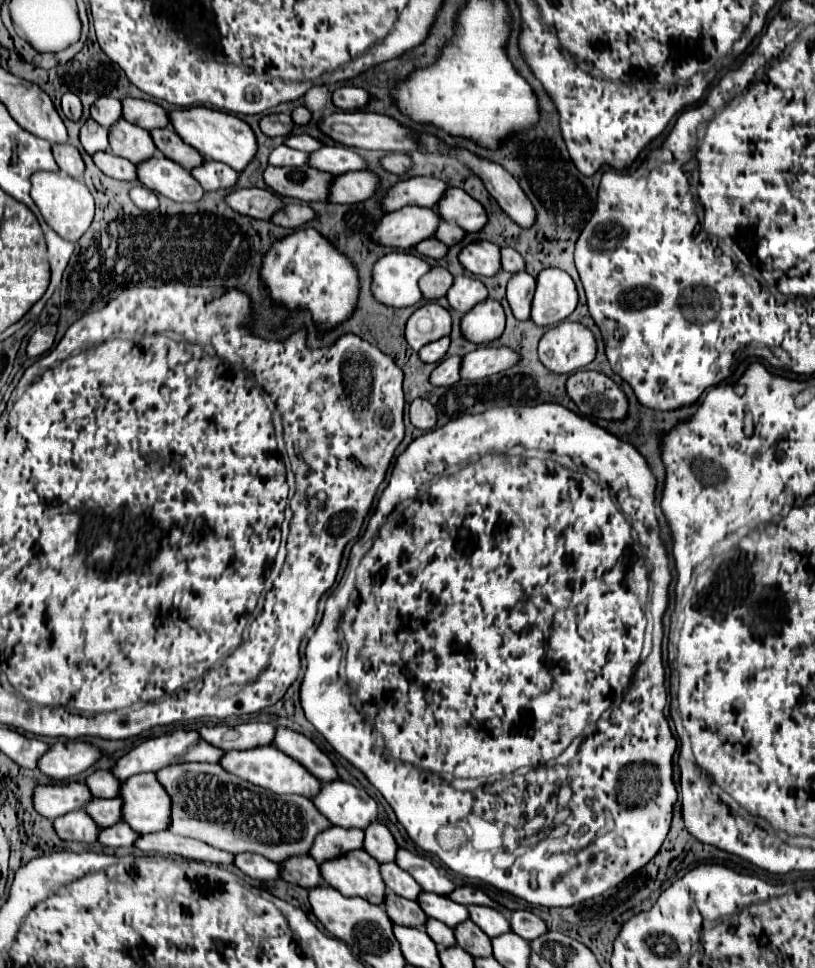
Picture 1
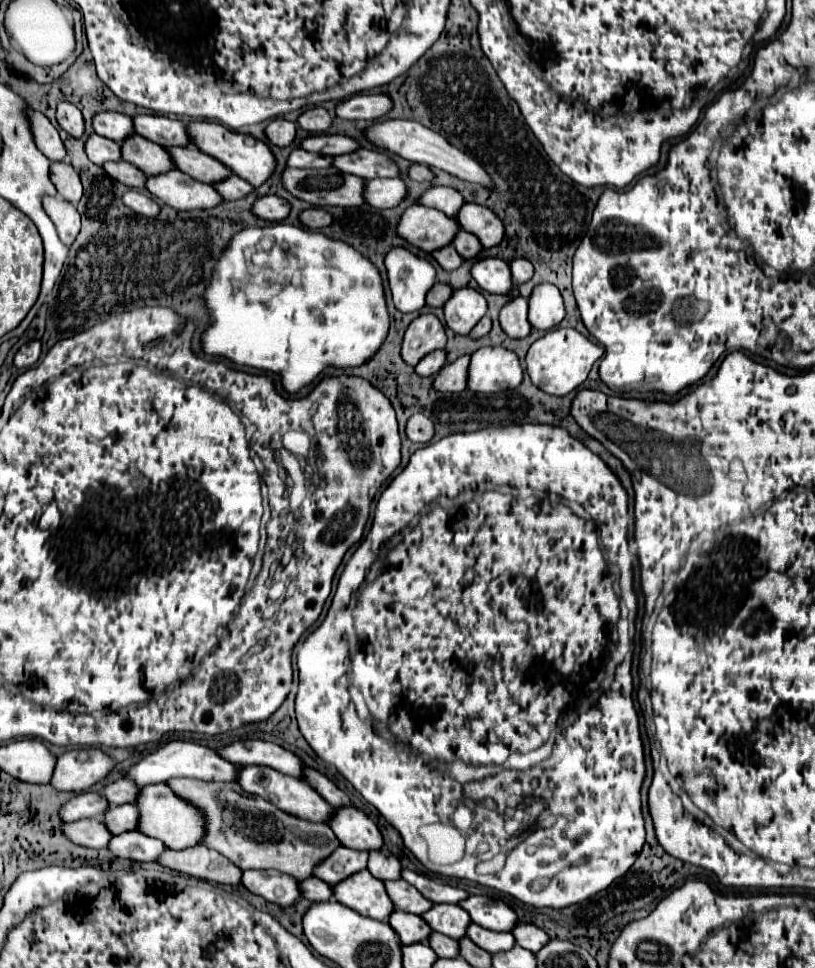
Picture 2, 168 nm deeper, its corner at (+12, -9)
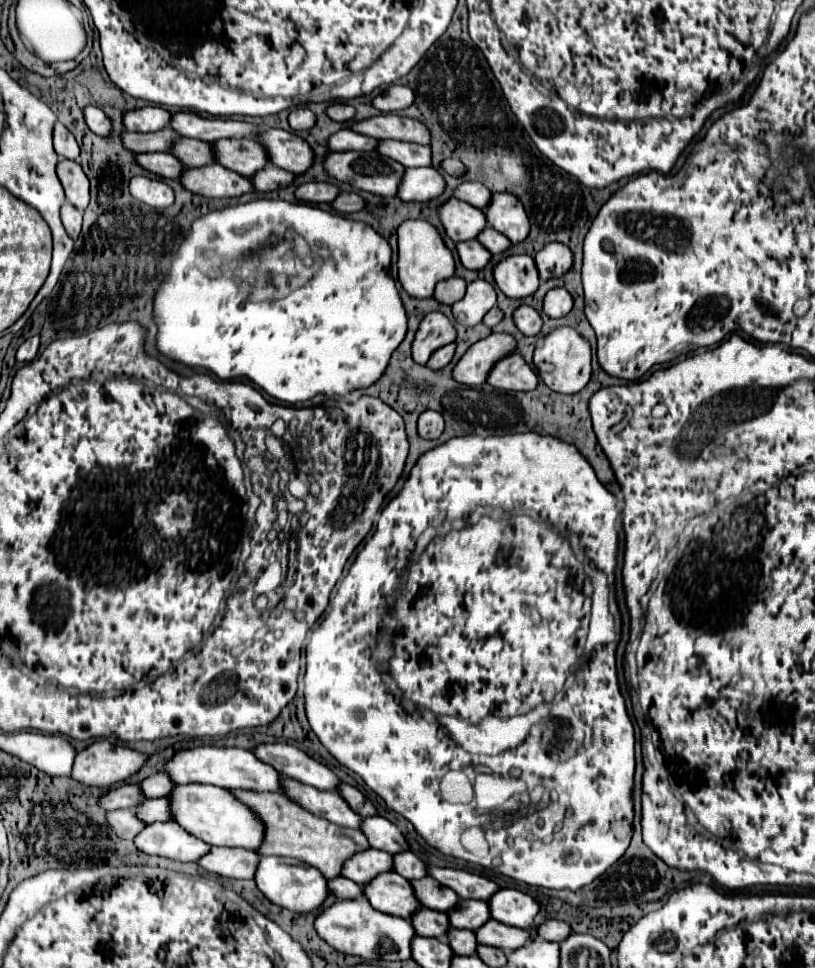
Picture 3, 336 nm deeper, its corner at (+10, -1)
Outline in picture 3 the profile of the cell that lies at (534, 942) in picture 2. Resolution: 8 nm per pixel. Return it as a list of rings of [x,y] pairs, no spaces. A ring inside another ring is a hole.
[[[554,919],[554,921],[542,923],[542,925],[538,927],[538,933],[540,933],[544,939],[548,939],[548,941],[562,941],[562,939],[570,937],[572,927],[570,927],[566,921]]]

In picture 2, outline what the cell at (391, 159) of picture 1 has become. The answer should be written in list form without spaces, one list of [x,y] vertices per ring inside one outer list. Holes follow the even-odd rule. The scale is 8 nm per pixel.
[[[410,165],[408,177],[414,179],[414,181],[430,181],[430,179],[432,179],[432,173],[430,173],[430,169],[424,167],[424,165]]]

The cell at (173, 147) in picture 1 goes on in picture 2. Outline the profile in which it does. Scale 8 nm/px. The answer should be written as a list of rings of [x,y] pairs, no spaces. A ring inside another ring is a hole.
[[[168,147],[166,151],[176,159],[176,167],[186,175],[192,175],[196,181],[218,183],[230,175],[230,169],[202,151],[196,151],[196,147]]]

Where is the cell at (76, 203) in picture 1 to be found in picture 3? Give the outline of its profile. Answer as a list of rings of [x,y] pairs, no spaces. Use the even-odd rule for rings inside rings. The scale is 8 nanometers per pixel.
[[[64,203],[64,207],[62,207],[62,223],[64,223],[70,239],[78,239],[80,227],[82,227],[82,213],[74,205]]]

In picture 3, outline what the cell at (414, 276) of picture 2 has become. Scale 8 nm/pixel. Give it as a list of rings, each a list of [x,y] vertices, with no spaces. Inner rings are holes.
[[[408,219],[398,227],[398,279],[408,295],[416,299],[432,297],[434,287],[442,279],[454,275],[454,253],[446,247],[440,231],[424,219]]]

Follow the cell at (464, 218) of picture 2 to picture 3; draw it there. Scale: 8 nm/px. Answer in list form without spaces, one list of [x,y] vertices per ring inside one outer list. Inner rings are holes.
[[[496,193],[486,209],[488,225],[502,231],[512,243],[522,243],[530,233],[530,219],[520,199],[510,193]]]

